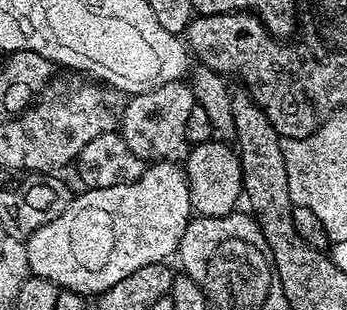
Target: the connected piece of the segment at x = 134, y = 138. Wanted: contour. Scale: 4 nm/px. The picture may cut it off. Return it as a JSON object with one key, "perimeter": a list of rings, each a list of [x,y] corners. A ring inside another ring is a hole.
{"perimeter":[[[187,81],[165,83],[152,91],[130,96],[121,124],[125,145],[129,145],[129,149],[133,149],[133,153],[145,161],[170,160],[179,150],[184,150],[187,143],[185,125],[189,121],[189,112],[196,105],[191,84]]]}

